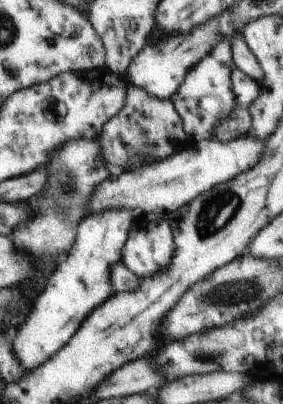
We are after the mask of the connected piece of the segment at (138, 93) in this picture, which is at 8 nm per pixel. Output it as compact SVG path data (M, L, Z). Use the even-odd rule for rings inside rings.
M129 83L125 88L125 98L123 98L121 110L105 122L98 142L101 146L101 157L112 172L131 169L135 162L139 164L141 158L147 158L147 156L151 163L163 160L186 148L187 145L191 145L171 100L158 101L157 98L149 98L149 94L145 94L145 90ZM139 152L141 152L141 158L137 158Z

